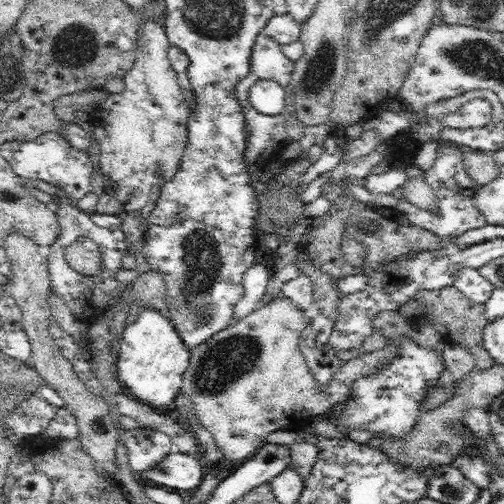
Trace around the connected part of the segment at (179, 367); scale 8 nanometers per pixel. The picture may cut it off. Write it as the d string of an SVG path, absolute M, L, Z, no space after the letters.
M146 308L139 313L138 319L124 328L116 357L115 376L131 397L156 411L171 415L182 386L182 376L189 366L191 350L184 345L174 323L164 311Z

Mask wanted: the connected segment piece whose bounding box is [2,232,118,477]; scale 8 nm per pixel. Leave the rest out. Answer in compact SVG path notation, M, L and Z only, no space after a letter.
M12 232L4 238L6 254L12 264L12 274L7 284L2 286L5 294L12 299L22 310L22 321L32 352L30 364L39 372L39 375L48 383L62 398L64 406L77 418L78 429L80 429L80 442L82 449L93 458L94 467L99 475L110 477L115 471L115 450L118 442L118 429L110 416L110 406L106 401L100 400L92 394L88 387L78 378L72 368L72 361L64 357L55 346L50 323L55 320L51 314L48 304L51 294L51 279L47 266L47 258L38 252L39 246L27 236Z

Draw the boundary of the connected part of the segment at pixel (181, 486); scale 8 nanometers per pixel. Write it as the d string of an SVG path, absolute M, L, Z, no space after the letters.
M174 450L156 466L138 474L140 481L150 480L168 490L194 492L204 476L204 470L194 455Z

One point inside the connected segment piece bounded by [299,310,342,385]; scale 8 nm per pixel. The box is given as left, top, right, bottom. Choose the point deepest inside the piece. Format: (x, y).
(322, 360)

